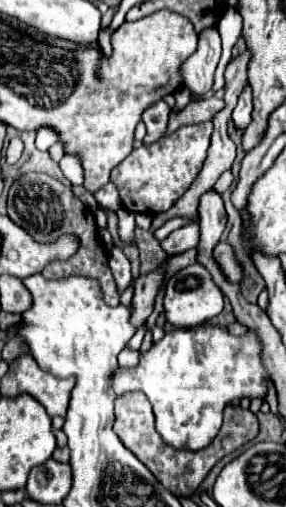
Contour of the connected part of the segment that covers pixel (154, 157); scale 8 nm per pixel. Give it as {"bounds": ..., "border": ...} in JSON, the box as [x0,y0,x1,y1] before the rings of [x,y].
{"bounds":[112,122,212,214],"border":[[[212,122],[180,126],[176,132],[160,138],[150,146],[136,148],[122,164],[112,170],[112,182],[118,186],[122,208],[140,214],[158,214],[174,206],[174,202],[196,180],[208,156]]]}

